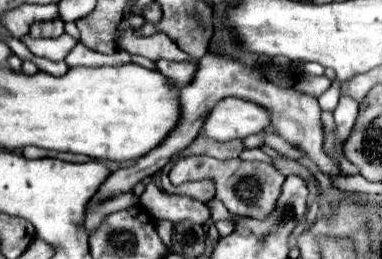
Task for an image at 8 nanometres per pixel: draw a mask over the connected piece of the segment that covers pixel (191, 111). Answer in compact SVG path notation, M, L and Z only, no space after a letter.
M206 53L200 61L198 61L198 73L194 77L194 81L190 85L186 85L180 91L180 117L176 127L172 129L172 133L158 145L154 147L154 151L150 151L150 155L138 159L134 165L126 167L126 169L118 169L114 173L110 173L110 177L106 179L106 183L100 185L100 191L88 201L86 211L92 205L98 205L114 195L120 193L130 193L132 187L140 181L144 181L146 177L152 177L154 173L158 173L176 153L180 153L182 149L186 149L196 137L198 131L204 123L204 117L208 115L208 111L224 97L240 97L240 99L248 99L252 103L258 103L260 107L264 107L266 111L270 111L270 119L272 119L272 127L276 129L276 133L288 141L292 147L300 149L318 169L322 175L326 175L328 179L336 179L342 175L340 167L336 165L336 161L332 161L324 149L324 133L322 133L322 121L320 121L320 107L318 107L318 99L310 97L306 93L300 93L296 89L282 89L274 83L270 83L268 79L264 79L262 75L254 73L250 67L244 67L242 63L238 63L236 59L230 57L220 57L220 55L212 55Z

